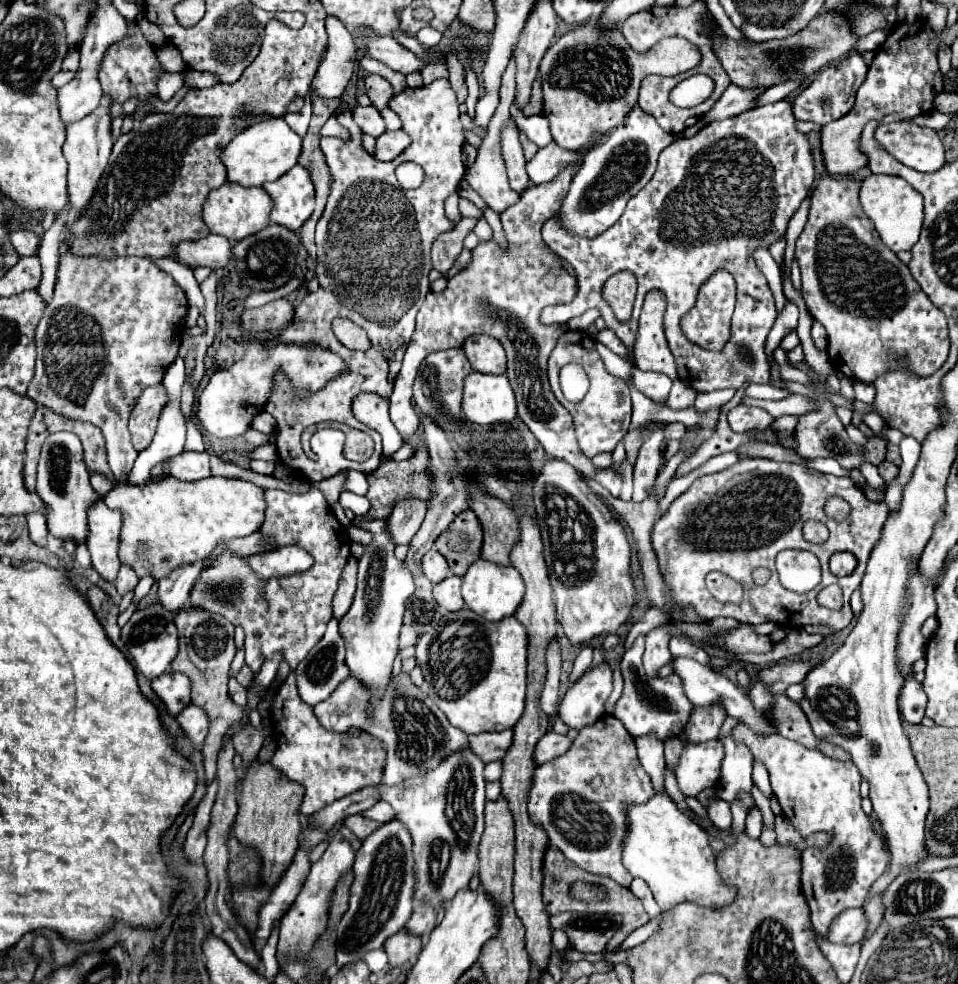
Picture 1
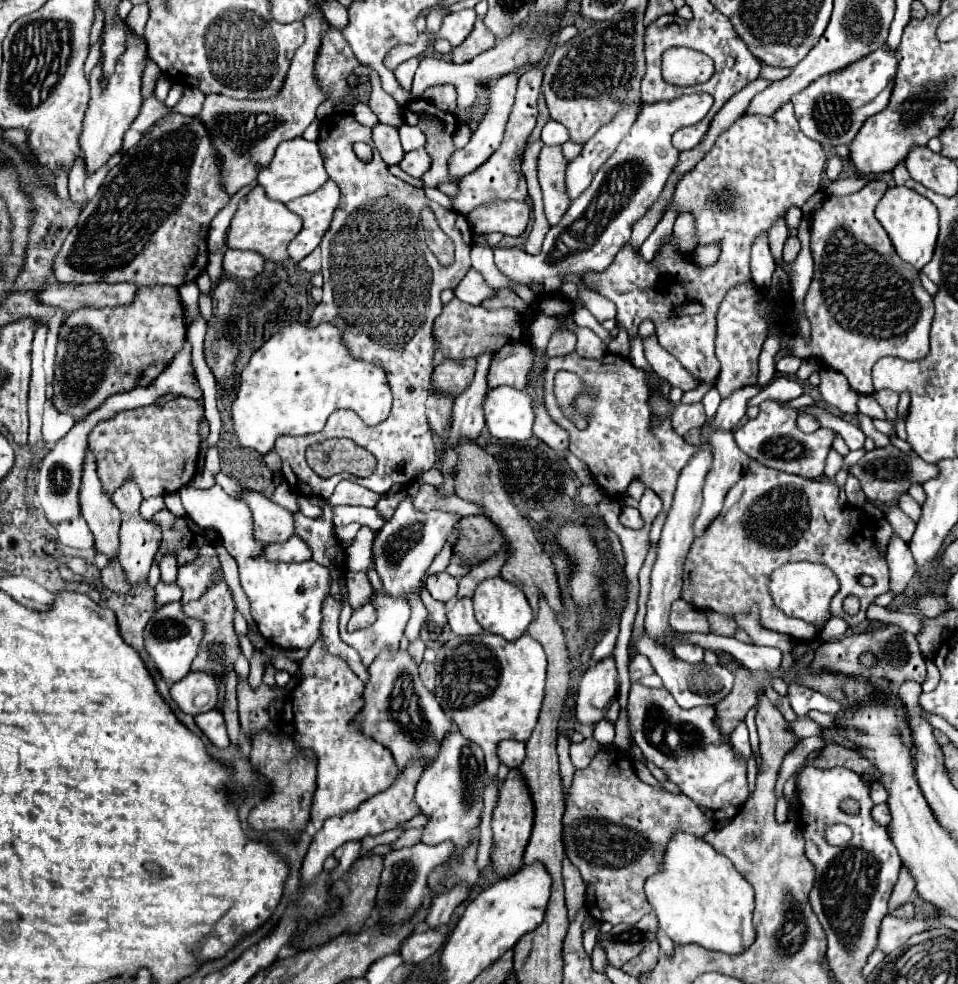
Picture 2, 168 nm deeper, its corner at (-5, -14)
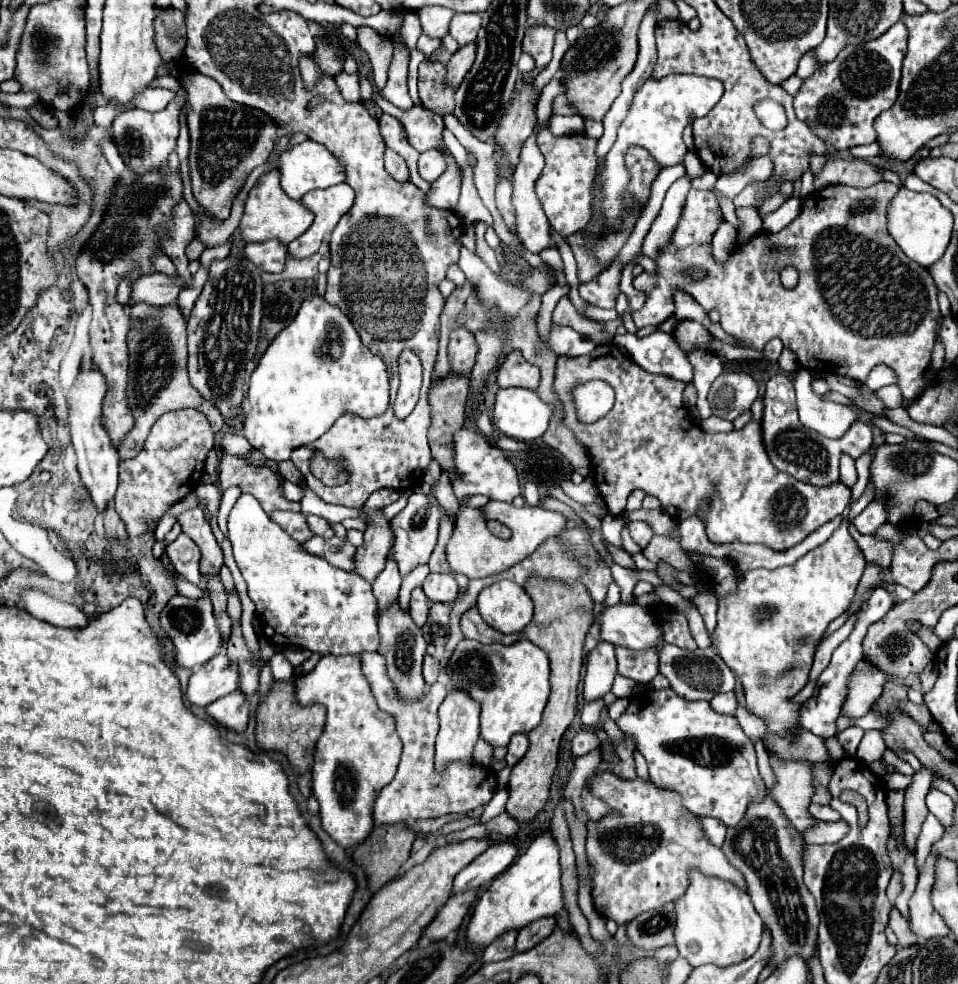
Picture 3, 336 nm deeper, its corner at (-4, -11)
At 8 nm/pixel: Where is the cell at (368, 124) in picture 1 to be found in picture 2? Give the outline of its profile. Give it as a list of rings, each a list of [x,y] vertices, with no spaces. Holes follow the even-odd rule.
[[[378,124],[378,126],[374,126],[372,132],[374,132],[374,146],[378,148],[382,160],[388,166],[398,166],[402,156],[406,154],[402,150],[398,130],[392,128],[392,126],[386,126],[386,124]]]

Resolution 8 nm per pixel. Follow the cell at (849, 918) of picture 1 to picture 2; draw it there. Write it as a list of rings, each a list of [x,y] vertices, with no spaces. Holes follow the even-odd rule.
[[[886,916],[882,920],[882,928],[880,928],[880,938],[878,938],[878,948],[886,954],[898,950],[900,946],[906,944],[906,940],[914,934],[926,932],[932,926],[922,918],[922,916],[914,916],[910,920],[904,918],[894,918],[894,916]]]

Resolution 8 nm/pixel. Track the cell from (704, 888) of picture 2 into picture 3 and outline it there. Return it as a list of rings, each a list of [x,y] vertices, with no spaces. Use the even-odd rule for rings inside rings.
[[[699,869],[689,871],[687,891],[675,901],[675,919],[675,945],[693,967],[707,963],[727,967],[745,961],[761,943],[763,923],[749,895],[731,881],[705,875]]]

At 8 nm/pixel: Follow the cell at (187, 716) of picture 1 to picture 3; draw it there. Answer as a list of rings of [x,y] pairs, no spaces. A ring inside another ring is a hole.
[[[233,691],[231,695],[225,695],[221,699],[217,699],[215,703],[211,703],[205,711],[207,715],[221,723],[223,727],[235,731],[235,733],[243,733],[247,729],[247,721],[249,721],[249,701],[245,695],[241,695],[239,691]]]

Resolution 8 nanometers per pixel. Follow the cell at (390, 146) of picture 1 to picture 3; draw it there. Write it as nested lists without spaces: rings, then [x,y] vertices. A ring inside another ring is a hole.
[[[435,149],[421,153],[419,163],[417,163],[417,171],[425,181],[433,183],[445,171],[445,161],[443,161],[441,153],[435,151]]]

